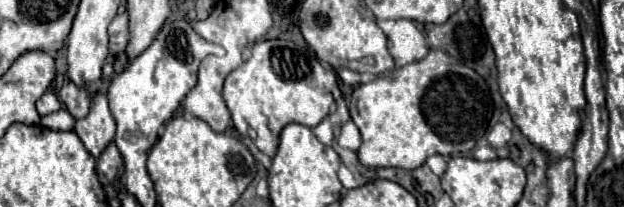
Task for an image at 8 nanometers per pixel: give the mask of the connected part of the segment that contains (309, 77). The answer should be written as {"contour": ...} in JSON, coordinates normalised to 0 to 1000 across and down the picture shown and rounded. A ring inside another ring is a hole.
{"contour":[[[415,198],[405,217],[405,266],[364,362],[357,478],[370,536],[377,623],[389,662],[399,662],[418,739],[441,758],[447,643],[457,604],[482,594],[505,614],[527,556],[534,507],[530,420],[537,401],[537,343],[521,333],[502,237],[479,227],[470,198]]]}

